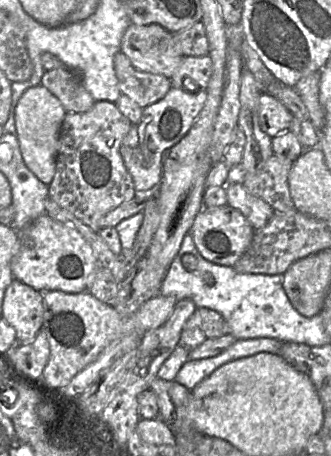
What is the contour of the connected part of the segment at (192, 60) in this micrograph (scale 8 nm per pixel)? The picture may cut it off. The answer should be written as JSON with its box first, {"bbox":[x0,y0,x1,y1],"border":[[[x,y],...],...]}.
{"bbox":[170,56,212,92],"border":[[[183,56],[179,66],[170,78],[171,87],[182,88],[190,92],[208,86],[212,74],[212,60],[205,56]]]}

